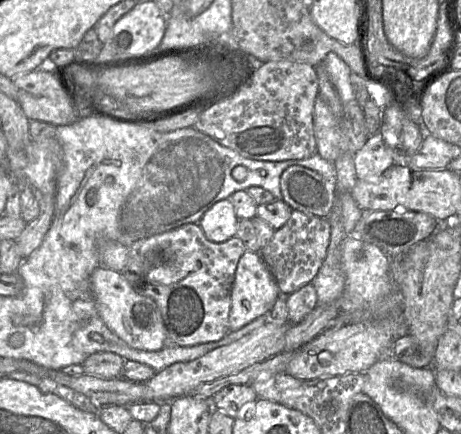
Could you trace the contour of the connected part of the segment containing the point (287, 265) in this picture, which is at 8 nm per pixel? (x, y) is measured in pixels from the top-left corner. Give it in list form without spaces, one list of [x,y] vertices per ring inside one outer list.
[[[292,210],[288,221],[275,233],[260,255],[271,271],[282,295],[289,295],[311,283],[326,257],[330,243],[331,224],[326,218]]]

